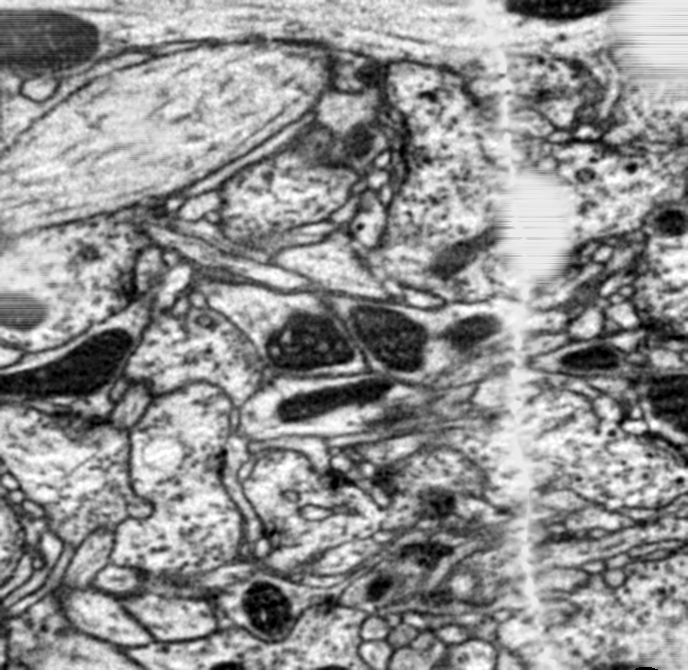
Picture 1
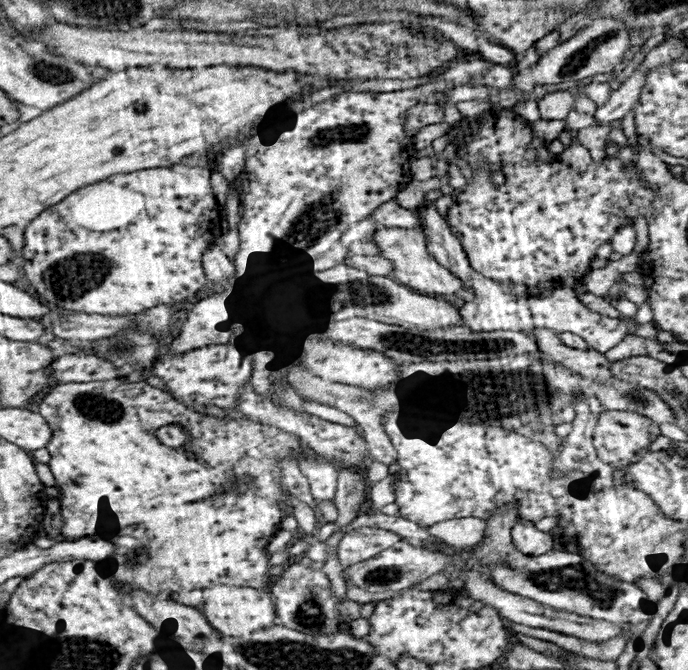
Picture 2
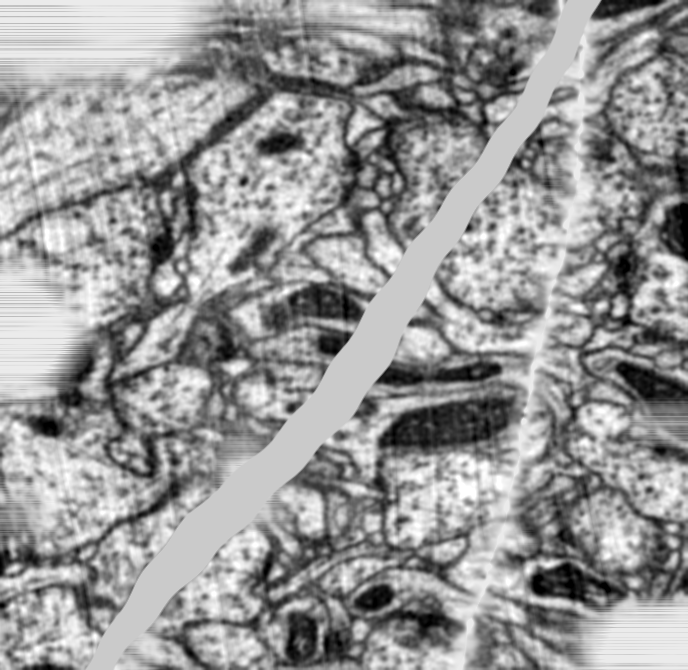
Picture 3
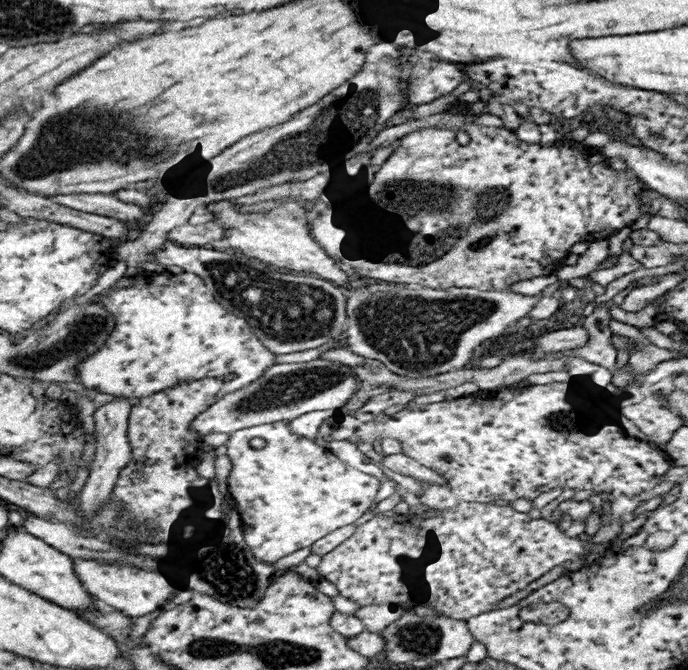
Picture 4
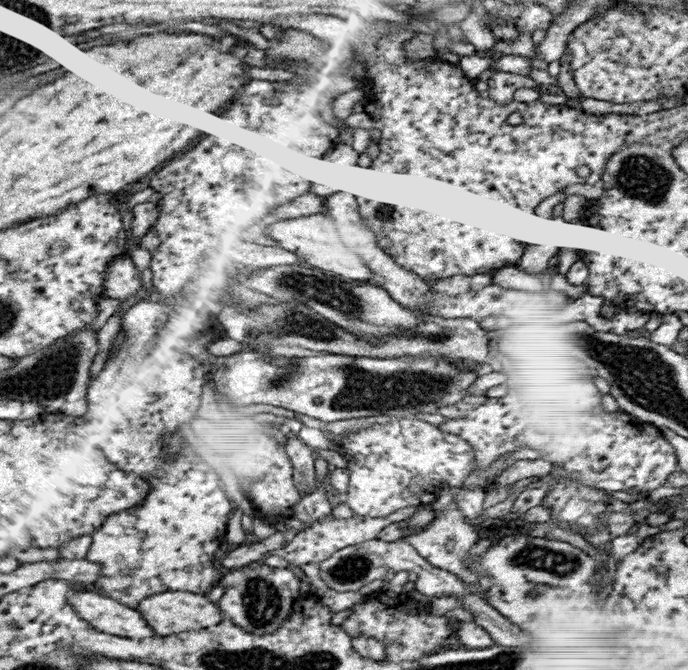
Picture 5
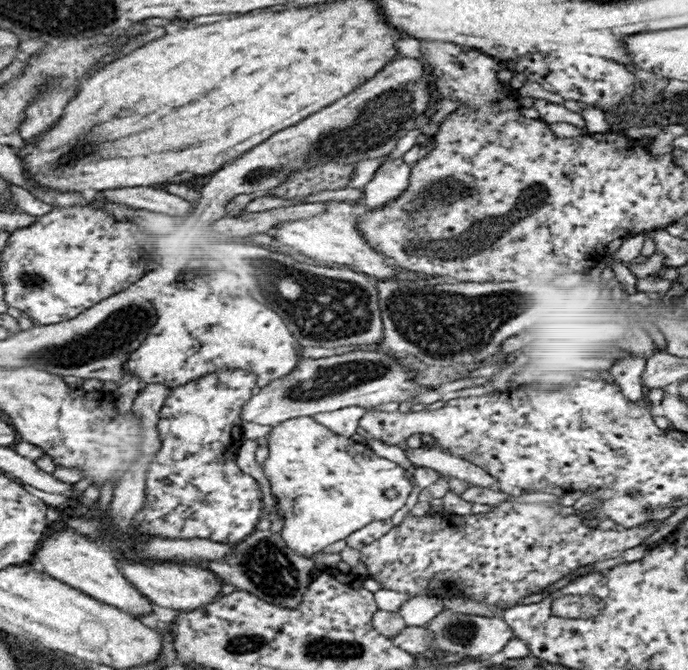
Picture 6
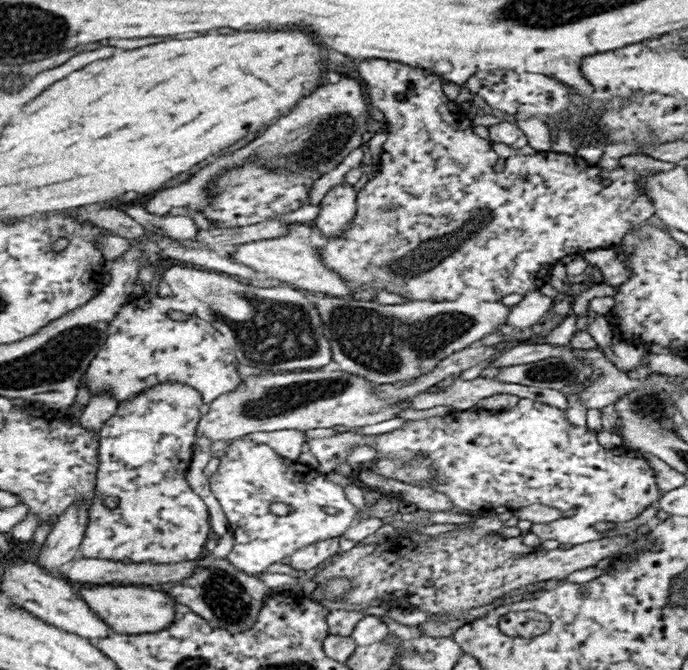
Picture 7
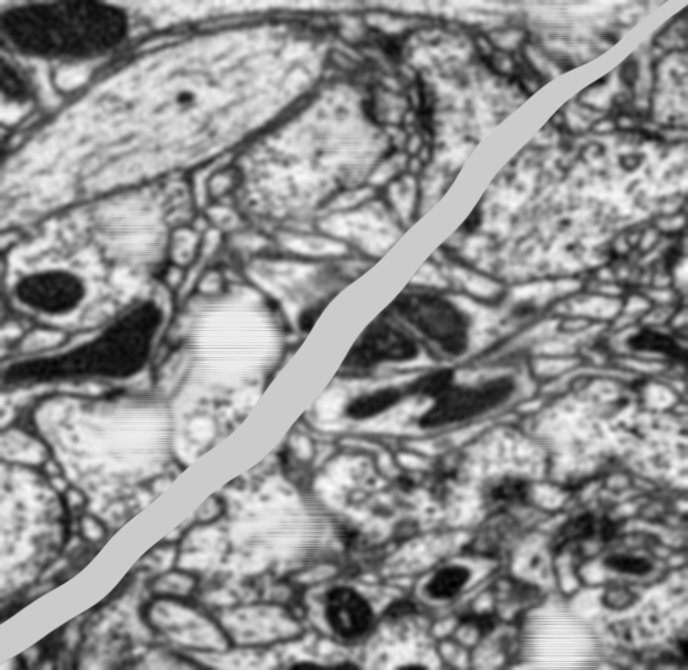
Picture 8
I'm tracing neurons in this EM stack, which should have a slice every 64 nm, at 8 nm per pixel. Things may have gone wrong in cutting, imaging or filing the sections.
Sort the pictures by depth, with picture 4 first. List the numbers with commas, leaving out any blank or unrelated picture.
4, 6, 7, 1, 8, 5, 3, 2

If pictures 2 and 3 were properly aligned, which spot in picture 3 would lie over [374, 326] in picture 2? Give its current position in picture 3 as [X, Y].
[324, 335]

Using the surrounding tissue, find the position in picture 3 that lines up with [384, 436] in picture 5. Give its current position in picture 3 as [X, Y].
[429, 469]

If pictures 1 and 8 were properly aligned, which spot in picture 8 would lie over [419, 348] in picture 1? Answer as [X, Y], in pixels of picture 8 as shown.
[473, 333]

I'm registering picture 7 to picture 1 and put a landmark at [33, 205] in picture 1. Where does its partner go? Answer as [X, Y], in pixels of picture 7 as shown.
[6, 196]

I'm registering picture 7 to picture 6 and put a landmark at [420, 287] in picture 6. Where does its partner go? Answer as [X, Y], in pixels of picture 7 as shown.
[366, 307]

